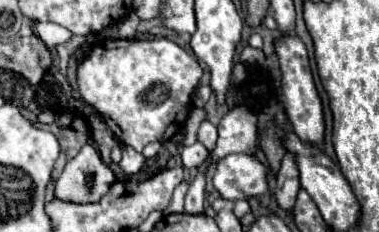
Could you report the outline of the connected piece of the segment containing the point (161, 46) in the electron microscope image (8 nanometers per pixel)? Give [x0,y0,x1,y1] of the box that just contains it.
[76,38,200,152]

